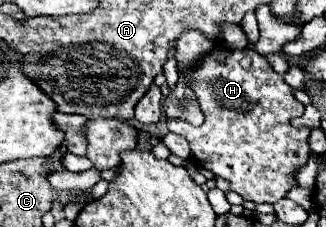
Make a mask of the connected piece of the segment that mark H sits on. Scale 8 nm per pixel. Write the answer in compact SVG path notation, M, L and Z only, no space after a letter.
M245 47L245 49L213 49L199 61L199 69L191 69L187 73L191 77L191 89L195 89L199 107L205 115L203 125L193 127L183 119L169 119L167 127L169 131L183 135L189 145L193 159L199 167L209 169L213 175L219 175L229 181L231 191L239 193L243 199L249 199L253 203L277 203L283 199L295 185L295 173L299 167L303 167L309 157L309 127L293 127L291 119L301 117L305 107L299 103L293 95L293 89L285 83L281 75L277 75L271 65L265 61L263 55L257 51Z

